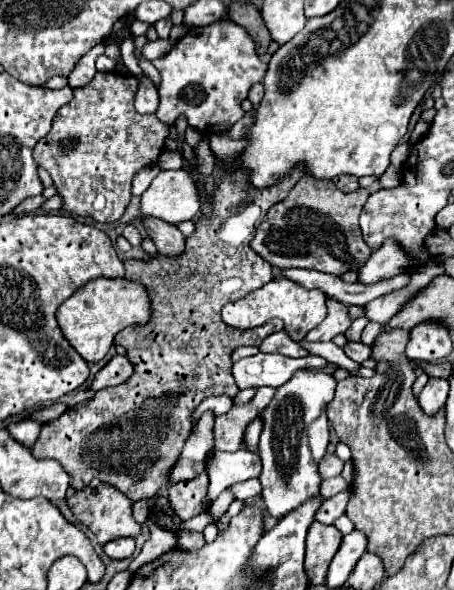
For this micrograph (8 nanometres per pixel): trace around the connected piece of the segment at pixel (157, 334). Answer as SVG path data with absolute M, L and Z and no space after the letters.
M302 164L294 166L280 182L270 188L256 190L250 184L250 174L242 168L234 168L222 174L220 184L214 194L208 196L208 204L212 206L210 214L200 214L196 220L196 230L186 238L186 248L180 256L162 256L148 260L124 260L126 278L140 282L146 286L152 300L152 320L144 328L124 328L118 334L118 344L128 348L128 358L134 364L134 374L120 386L98 390L90 402L68 408L60 418L46 422L38 436L38 442L32 446L32 454L36 458L52 458L60 462L60 466L70 476L70 486L74 490L82 490L90 484L92 478L100 478L106 484L112 484L122 494L126 494L132 502L148 500L158 494L160 486L168 480L168 472L176 464L182 446L190 434L190 414L206 396L226 394L232 400L238 394L238 386L232 378L232 362L230 354L238 346L260 346L260 342L282 330L280 320L270 320L258 328L238 330L230 328L222 322L220 310L224 304L244 298L248 292L262 288L266 282L274 278L274 270L262 256L258 256L252 248L252 234L256 226L262 222L272 204L284 200L284 196L292 190L292 186L306 174Z

